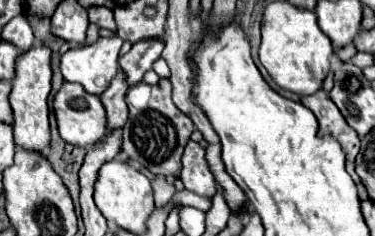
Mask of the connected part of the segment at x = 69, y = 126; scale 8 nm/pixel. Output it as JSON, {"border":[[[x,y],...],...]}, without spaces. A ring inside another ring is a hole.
{"border":[[[63,83],[53,99],[59,133],[67,143],[91,147],[105,135],[105,107],[97,95],[87,93],[81,85]]]}

